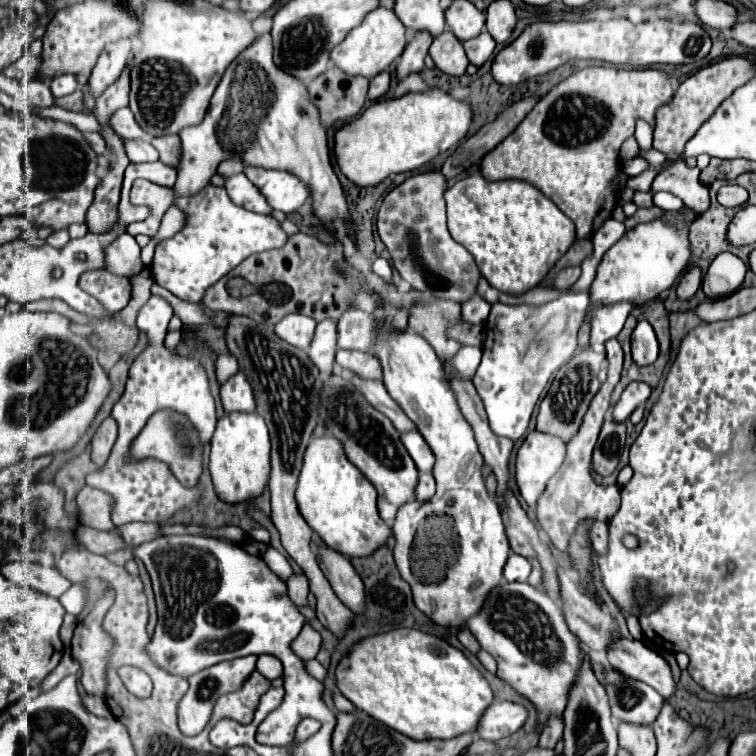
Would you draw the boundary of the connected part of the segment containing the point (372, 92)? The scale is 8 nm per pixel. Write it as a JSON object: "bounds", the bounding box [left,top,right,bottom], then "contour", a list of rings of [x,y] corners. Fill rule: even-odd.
{"bounds":[368,72,390,102],"contour":[[[380,72],[378,76],[374,76],[374,78],[370,80],[370,88],[368,88],[368,100],[376,102],[376,100],[378,100],[382,94],[386,94],[388,86],[390,86],[390,74],[388,74],[388,72]]]}

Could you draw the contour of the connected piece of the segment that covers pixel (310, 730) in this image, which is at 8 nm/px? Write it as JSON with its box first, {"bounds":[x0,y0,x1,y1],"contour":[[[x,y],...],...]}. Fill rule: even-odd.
{"bounds":[296,718,320,742],"contour":[[[306,718],[299,723],[296,729],[296,742],[302,742],[307,740],[313,734],[316,734],[320,730],[320,722],[311,718]]]}

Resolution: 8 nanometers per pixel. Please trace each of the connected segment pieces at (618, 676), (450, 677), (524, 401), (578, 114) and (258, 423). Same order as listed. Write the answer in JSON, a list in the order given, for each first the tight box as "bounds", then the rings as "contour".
[{"bounds":[602,668,664,724],"contour":[[[604,668],[602,686],[610,700],[612,716],[632,724],[652,724],[660,712],[664,698],[652,686],[624,676],[616,668]]]},{"bounds":[336,628,496,740],"contour":[[[396,628],[390,634],[366,638],[356,644],[336,668],[336,686],[356,708],[412,740],[450,740],[460,734],[474,734],[486,708],[496,700],[488,680],[458,648],[432,634],[408,628]]]},{"bounds":[474,290,634,442],"contour":[[[562,290],[560,298],[542,306],[492,304],[490,316],[486,320],[486,342],[482,348],[484,354],[474,376],[474,386],[484,402],[490,428],[496,436],[506,436],[512,442],[524,436],[542,390],[552,384],[554,372],[568,364],[578,350],[578,330],[584,322],[590,324],[592,336],[598,336],[598,342],[604,344],[620,334],[634,308],[630,300],[622,300],[618,304],[592,308],[590,312],[590,304],[592,298],[588,290]]]},{"bounds":[482,68,676,240],"contour":[[[584,68],[556,84],[544,98],[540,98],[532,112],[520,122],[520,126],[484,156],[482,176],[486,180],[518,178],[530,182],[574,222],[576,240],[588,240],[612,216],[612,210],[618,204],[618,190],[614,182],[620,176],[618,160],[622,142],[634,136],[636,120],[646,120],[650,126],[656,126],[656,110],[668,104],[674,92],[676,88],[672,86],[672,78],[664,70]]]},{"bounds":[210,412,270,504],"contour":[[[228,412],[218,418],[210,444],[210,474],[218,496],[230,504],[260,496],[270,472],[270,438],[264,418],[256,412]]]}]

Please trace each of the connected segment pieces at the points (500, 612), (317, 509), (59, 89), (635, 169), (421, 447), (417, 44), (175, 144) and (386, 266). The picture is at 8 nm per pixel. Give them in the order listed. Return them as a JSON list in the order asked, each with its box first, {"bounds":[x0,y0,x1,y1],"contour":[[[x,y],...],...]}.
[{"bounds":[466,580,580,724],"contour":[[[502,580],[498,588],[490,590],[480,612],[468,618],[466,626],[480,646],[496,656],[496,676],[506,680],[540,710],[540,724],[550,716],[562,714],[568,688],[576,678],[576,664],[580,664],[580,642],[568,630],[560,604],[526,582],[510,584]]]},{"bounds":[296,436,392,558],"contour":[[[314,436],[308,444],[296,484],[296,504],[302,518],[324,540],[324,544],[350,558],[370,556],[392,534],[378,516],[376,488],[346,458],[344,444],[334,436]]]},{"bounds":[50,74,78,98],"contour":[[[72,74],[58,76],[56,80],[50,82],[50,90],[52,90],[52,94],[54,94],[56,98],[68,96],[68,94],[72,94],[72,92],[78,90],[78,80],[76,80],[76,76],[72,76]]]},{"bounds":[624,158,648,176],"contour":[[[632,158],[632,160],[626,160],[624,162],[624,174],[628,174],[628,176],[638,176],[638,174],[642,174],[644,170],[648,170],[648,162],[644,160],[644,158]]]},{"bounds":[400,430,434,472],"contour":[[[408,430],[400,434],[400,440],[404,444],[404,448],[408,450],[410,458],[416,462],[418,472],[430,472],[434,466],[434,456],[432,450],[428,448],[426,440],[422,438],[422,434],[418,430]]]},{"bounds":[396,32,432,82],"contour":[[[416,32],[414,40],[406,44],[402,60],[396,66],[396,80],[398,82],[404,80],[412,72],[422,72],[424,56],[426,56],[430,44],[432,44],[432,36],[428,36],[428,32]]]},{"bounds":[152,134,180,166],"contour":[[[176,134],[152,138],[152,146],[160,152],[160,160],[168,166],[178,166],[180,160],[180,138]]]},{"bounds":[372,258,392,282],"contour":[[[376,258],[376,260],[374,260],[372,272],[374,272],[376,276],[380,276],[382,280],[386,280],[386,282],[392,280],[392,268],[390,268],[390,262],[384,260],[384,258]]]}]

